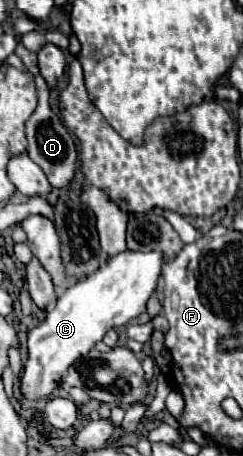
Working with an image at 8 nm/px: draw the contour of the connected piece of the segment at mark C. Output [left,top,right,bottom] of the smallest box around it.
[21,252,163,400]

